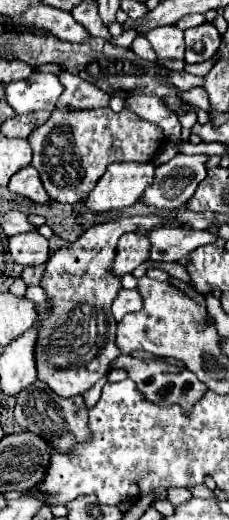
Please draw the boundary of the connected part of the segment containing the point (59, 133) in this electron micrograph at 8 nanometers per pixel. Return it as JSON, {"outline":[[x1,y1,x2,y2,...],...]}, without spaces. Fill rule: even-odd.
{"outline":[[110,106,96,110,56,108,46,124,32,130,28,142,34,150,32,166,38,170,48,196,56,202,76,204,88,196,108,164,118,160,152,162,164,134,162,128,126,108,122,112,112,112]]}

